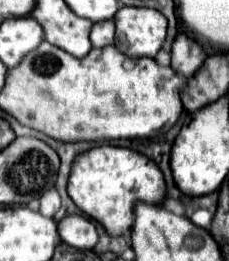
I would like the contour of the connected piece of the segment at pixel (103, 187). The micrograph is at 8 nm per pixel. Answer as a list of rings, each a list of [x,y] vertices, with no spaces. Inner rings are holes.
[[[103,144],[75,158],[67,192],[77,208],[97,220],[109,236],[121,236],[133,228],[133,208],[137,202],[163,204],[167,186],[157,164],[137,150]]]

